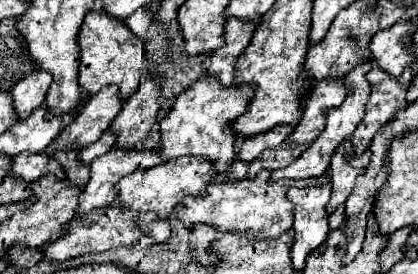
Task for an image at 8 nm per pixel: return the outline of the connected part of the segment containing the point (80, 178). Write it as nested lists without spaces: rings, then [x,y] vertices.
[[[58,151],[54,155],[54,159],[62,165],[64,173],[66,173],[66,181],[70,181],[70,185],[82,189],[90,177],[90,169],[86,165],[82,165],[78,159],[76,151]]]

